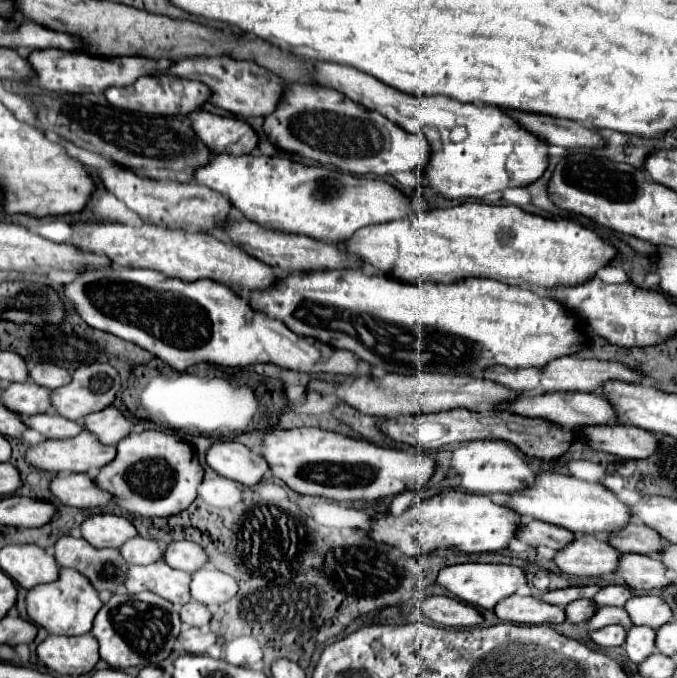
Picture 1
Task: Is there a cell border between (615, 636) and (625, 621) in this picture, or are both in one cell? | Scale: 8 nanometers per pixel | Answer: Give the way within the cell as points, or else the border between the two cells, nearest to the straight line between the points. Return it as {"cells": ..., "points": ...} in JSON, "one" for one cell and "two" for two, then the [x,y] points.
{"cells":"two","points":[[590,631],[595,631],[610,625],[619,625],[627,629]]}

